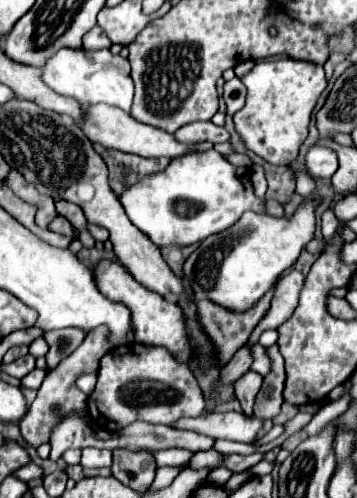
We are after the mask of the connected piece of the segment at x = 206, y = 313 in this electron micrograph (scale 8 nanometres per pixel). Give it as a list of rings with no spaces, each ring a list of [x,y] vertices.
[[[272,287],[250,311],[230,311],[226,307],[218,307],[216,303],[210,303],[208,299],[198,303],[198,315],[200,321],[218,347],[220,361],[228,361],[248,339],[258,321],[266,315],[270,309],[270,301],[274,297],[276,287]]]

